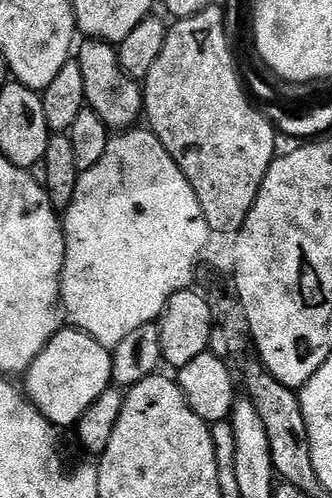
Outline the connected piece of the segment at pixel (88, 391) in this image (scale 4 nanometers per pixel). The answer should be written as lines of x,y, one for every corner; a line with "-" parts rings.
61,327
23,374
22,381
23,392
49,425
76,427
91,405
113,384
112,354
109,346
98,343
81,329

